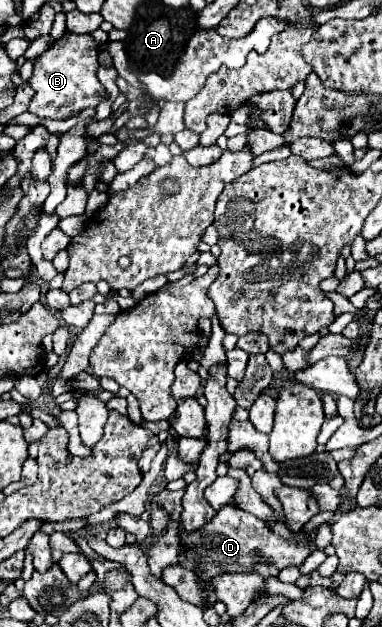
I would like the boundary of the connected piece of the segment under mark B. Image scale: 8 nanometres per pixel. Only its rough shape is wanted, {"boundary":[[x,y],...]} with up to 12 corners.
{"boundary":[[66,31],[34,59],[28,107],[66,119],[96,109],[100,45]]}

